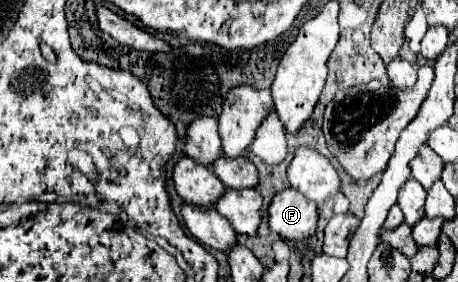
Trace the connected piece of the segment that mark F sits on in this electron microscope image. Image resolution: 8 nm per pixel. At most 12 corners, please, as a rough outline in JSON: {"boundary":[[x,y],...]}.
{"boundary":[[288,186],[268,206],[270,230],[294,242],[314,234],[316,204]]}

